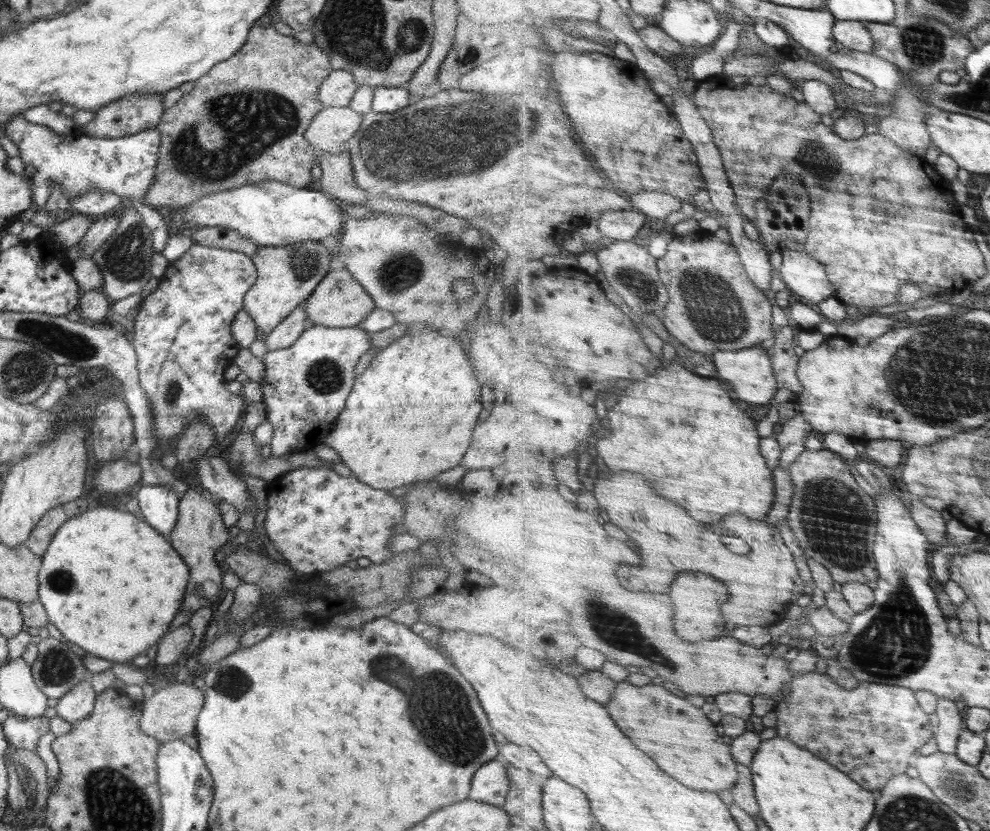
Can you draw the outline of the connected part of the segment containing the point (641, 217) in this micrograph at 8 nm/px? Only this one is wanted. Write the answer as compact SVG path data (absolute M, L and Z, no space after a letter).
M630 209L610 210L604 212L596 223L605 236L615 241L630 241L634 240L640 234L640 230L644 228L646 215L640 210L638 212Z

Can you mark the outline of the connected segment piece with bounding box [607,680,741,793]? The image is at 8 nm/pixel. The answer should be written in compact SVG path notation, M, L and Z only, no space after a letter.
M626 680L618 683L612 701L607 706L618 726L633 739L633 742L638 744L646 754L650 754L666 772L674 774L674 778L686 783L686 786L719 793L721 790L732 791L738 784L741 774L737 770L738 761L733 756L730 740L726 736L720 736L716 728L718 724L708 718L708 714L702 710L702 707L691 704L686 697L682 698L670 692L664 685L636 686Z

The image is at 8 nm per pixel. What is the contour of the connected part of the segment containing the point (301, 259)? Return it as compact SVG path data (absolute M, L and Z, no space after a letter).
M320 241L295 242L284 246L262 246L251 258L257 269L255 284L248 290L243 310L252 317L257 330L268 335L296 306L304 305L316 286L331 272L332 257Z

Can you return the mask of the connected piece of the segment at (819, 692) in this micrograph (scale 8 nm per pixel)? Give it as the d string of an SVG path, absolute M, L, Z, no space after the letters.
M811 671L794 677L793 688L788 701L782 701L776 708L779 720L776 729L784 738L814 750L820 758L834 762L840 770L846 770L856 782L862 782L866 790L884 790L894 778L906 774L911 765L916 764L918 751L930 740L934 740L934 730L930 713L918 700L917 691L893 684L861 684L856 690L846 690L834 677L826 673Z

